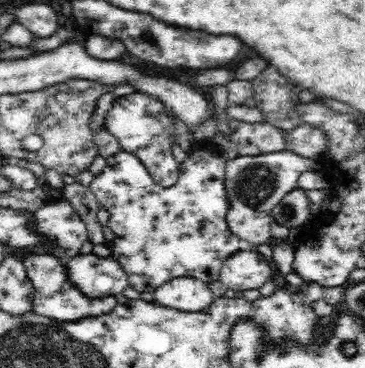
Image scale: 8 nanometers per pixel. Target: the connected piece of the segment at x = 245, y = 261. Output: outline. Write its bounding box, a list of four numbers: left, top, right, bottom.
[218,250,272,296]

